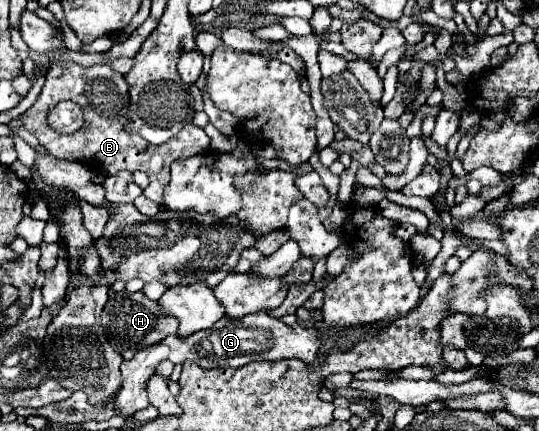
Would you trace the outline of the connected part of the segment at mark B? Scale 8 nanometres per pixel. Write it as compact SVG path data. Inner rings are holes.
M55 48L45 52L45 56L51 60L51 68L45 76L43 90L37 98L37 102L25 112L23 126L37 136L37 140L47 148L47 152L55 158L63 160L85 160L93 168L115 174L119 170L141 170L149 176L151 184L147 190L143 190L143 196L153 200L155 204L163 202L163 188L169 182L169 166L177 158L187 158L201 154L209 146L209 138L203 132L203 128L197 128L195 124L183 126L171 142L165 142L161 146L153 146L141 136L131 136L123 130L127 122L127 82L121 74L111 70L109 66L91 66L83 68L71 60L67 60L67 48ZM61 100L73 100L79 106L83 106L85 114L85 128L77 130L71 136L57 136L45 122L47 110L51 110Z

